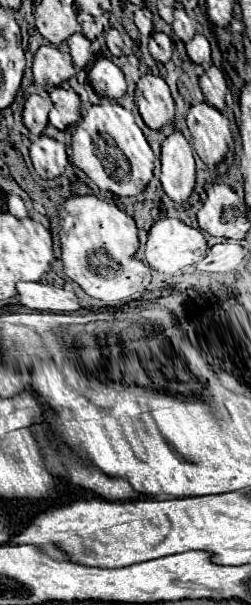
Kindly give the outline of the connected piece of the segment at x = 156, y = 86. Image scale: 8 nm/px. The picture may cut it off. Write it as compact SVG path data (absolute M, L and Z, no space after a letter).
M143 75L135 89L137 109L149 129L161 129L173 121L175 103L167 83L155 75Z

